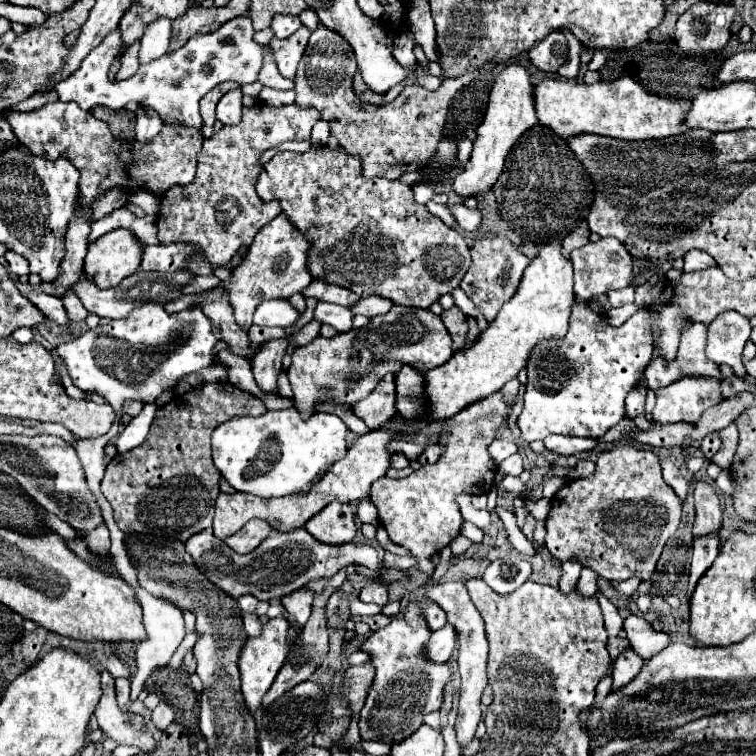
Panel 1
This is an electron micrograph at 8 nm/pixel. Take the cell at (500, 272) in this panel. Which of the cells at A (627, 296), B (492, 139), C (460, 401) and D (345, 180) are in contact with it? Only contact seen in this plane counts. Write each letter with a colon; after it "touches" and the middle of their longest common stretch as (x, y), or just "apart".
A: apart
B: apart
C: touches (513, 294)
D: touches (468, 267)

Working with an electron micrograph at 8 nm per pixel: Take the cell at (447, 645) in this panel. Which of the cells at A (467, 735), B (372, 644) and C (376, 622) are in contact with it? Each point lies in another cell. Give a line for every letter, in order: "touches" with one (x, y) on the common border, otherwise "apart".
A: touches (455, 629)
B: touches (427, 656)
C: apart

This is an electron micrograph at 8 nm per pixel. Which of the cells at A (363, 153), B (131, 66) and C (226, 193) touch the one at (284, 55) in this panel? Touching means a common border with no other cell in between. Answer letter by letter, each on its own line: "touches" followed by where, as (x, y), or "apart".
A: touches (302, 55)
B: apart
C: apart

